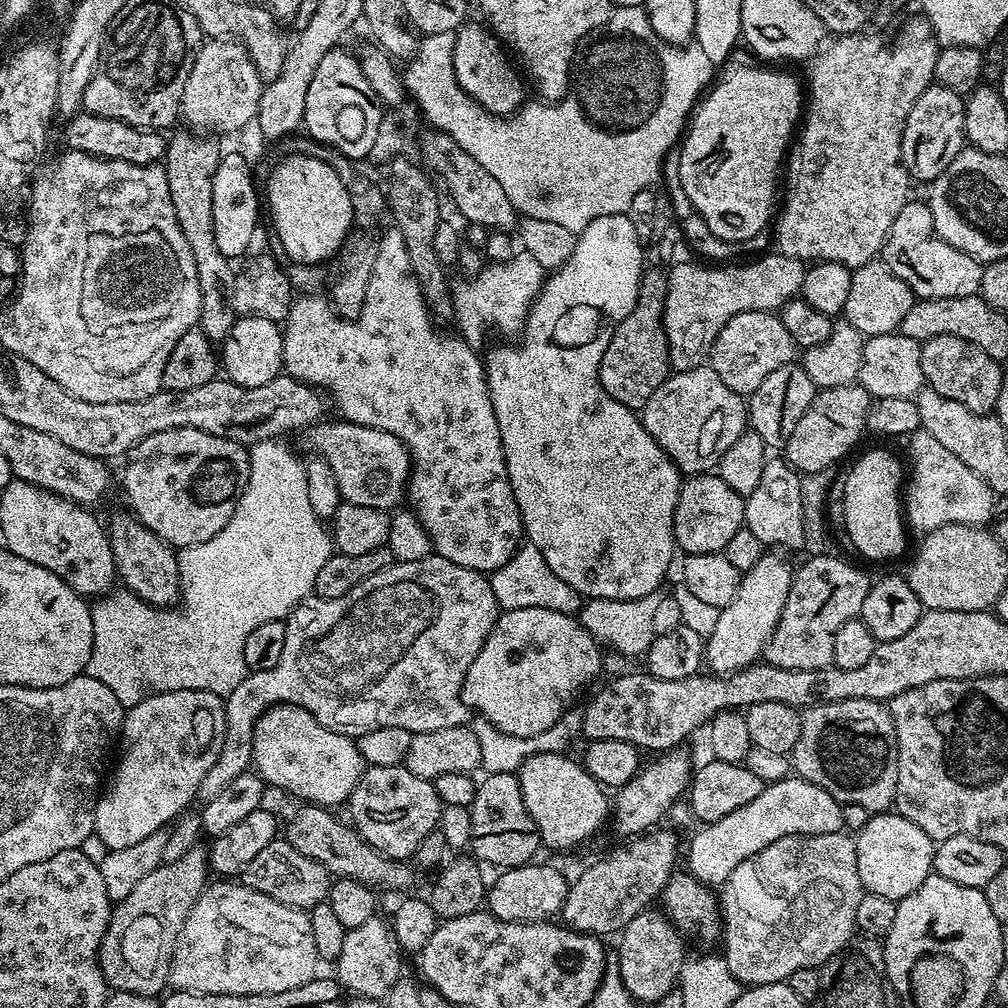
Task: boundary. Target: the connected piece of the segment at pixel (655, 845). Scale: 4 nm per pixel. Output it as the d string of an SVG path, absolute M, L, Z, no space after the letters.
M664 826L657 827L647 834L641 834L635 838L629 839L621 848L616 848L613 852L605 854L601 860L596 860L588 869L585 870L576 880L575 878L569 885L566 902L560 911L561 921L570 928L578 932L585 932L591 936L601 938L615 937L624 931L624 928L640 912L649 907L652 899L659 897L669 880L674 875L672 866L676 862L676 851L680 844L676 841L676 836L672 832L667 832Z

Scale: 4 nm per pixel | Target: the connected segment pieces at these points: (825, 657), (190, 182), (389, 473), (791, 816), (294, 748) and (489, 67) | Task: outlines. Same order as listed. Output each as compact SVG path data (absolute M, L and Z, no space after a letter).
M839 555L808 556L805 564L801 568L795 569L790 594L786 598L786 606L782 610L782 618L762 653L763 659L767 663L786 670L814 670L815 668L827 668L832 664L834 638L846 622L859 617L862 602L866 602L866 594L870 587L870 579L868 580L867 574L842 559Z
M200 134L176 136L167 141L167 155L162 160L166 174L166 182L170 186L170 198L174 202L174 212L182 232L186 234L186 242L190 245L190 254L194 254L194 266L198 266L198 286L202 290L202 310L198 327L208 335L213 342L223 342L228 337L228 331L234 326L237 314L232 305L232 287L236 281L233 261L222 250L218 250L218 241L214 239L214 174L220 165L222 148L215 144L215 139Z
M328 418L319 424L313 424L303 433L309 453L330 462L330 470L334 470L334 478L338 478L340 495L347 503L385 510L395 509L399 505L396 503L405 499L412 470L408 447L394 438L394 434L386 434L386 430L352 424L343 418L335 419Z
M787 776L769 783L757 798L712 824L703 825L688 850L689 875L710 885L722 884L739 862L752 857L771 842L788 836L838 833L844 827L844 809L834 797L809 780Z
M274 704L258 717L252 735L252 764L269 789L281 788L304 804L321 806L345 803L366 767L353 737L322 726L314 714L293 704Z
M465 22L455 33L456 45L452 65L456 71L456 81L460 83L460 89L481 105L485 112L507 118L525 103L524 84L508 61L509 53L505 45L483 23L481 24Z

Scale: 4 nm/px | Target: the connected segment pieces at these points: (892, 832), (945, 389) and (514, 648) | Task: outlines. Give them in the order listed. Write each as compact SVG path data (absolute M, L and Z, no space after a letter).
M895 811L869 815L866 826L855 837L855 842L860 883L867 891L882 894L882 898L898 902L914 894L914 890L918 890L918 886L933 875L934 841L917 824Z
M938 334L938 338L923 341L920 346L922 354L922 374L927 387L938 390L942 398L954 398L954 402L962 402L966 410L974 410L988 414L995 409L998 394L1006 383L1006 376L1001 361L990 358L986 350L966 342L966 338L958 338L950 334Z
M533 606L501 611L482 650L478 650L478 658L474 658L470 670L466 670L460 697L473 713L489 720L498 731L504 731L510 737L542 734L562 720L562 714L575 698L576 691L599 674L600 651L602 648L596 637L586 631L575 615Z

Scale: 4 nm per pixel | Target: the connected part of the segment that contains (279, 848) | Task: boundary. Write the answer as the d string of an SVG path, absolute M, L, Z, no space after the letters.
M277 838L250 861L250 866L246 866L242 873L242 883L248 888L258 890L258 894L274 898L274 902L282 902L291 908L311 910L327 901L330 877L325 868L314 862L314 858L298 854L298 850L294 850L294 846L290 846L287 839Z

